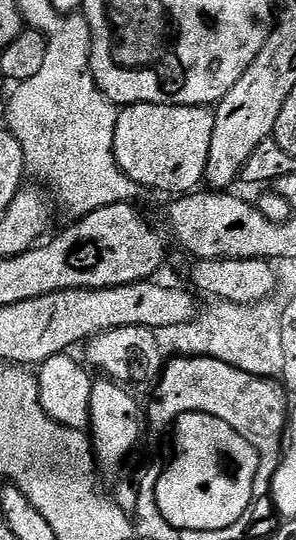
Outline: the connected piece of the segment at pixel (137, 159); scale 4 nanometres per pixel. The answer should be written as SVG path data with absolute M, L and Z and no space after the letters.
M132 103L124 106L117 117L115 160L140 188L152 187L155 191L168 191L171 197L182 197L204 182L214 124L211 107Z

